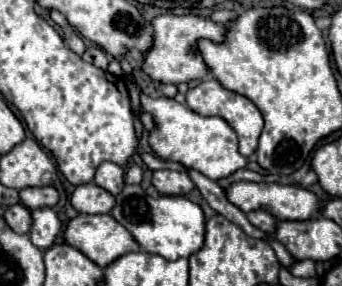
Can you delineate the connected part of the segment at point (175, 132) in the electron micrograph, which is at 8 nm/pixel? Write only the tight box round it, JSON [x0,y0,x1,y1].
[140,94,246,180]

